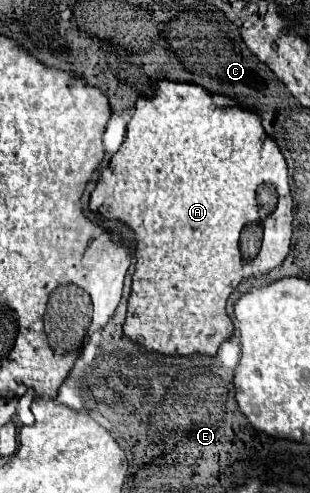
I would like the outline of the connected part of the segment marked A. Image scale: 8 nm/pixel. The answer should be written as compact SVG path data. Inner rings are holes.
M169 79L157 81L155 97L139 99L127 125L127 137L103 169L89 207L93 213L127 221L135 231L137 265L123 331L147 351L165 355L215 355L219 345L233 335L233 323L225 311L233 283L241 283L245 277L267 273L277 267L289 251L293 233L293 199L287 163L277 143L267 137L261 117L239 107L227 95L209 93L201 85ZM261 183L277 185L279 205L267 217L261 251L255 259L243 263L239 233L247 221L259 215L257 187Z

